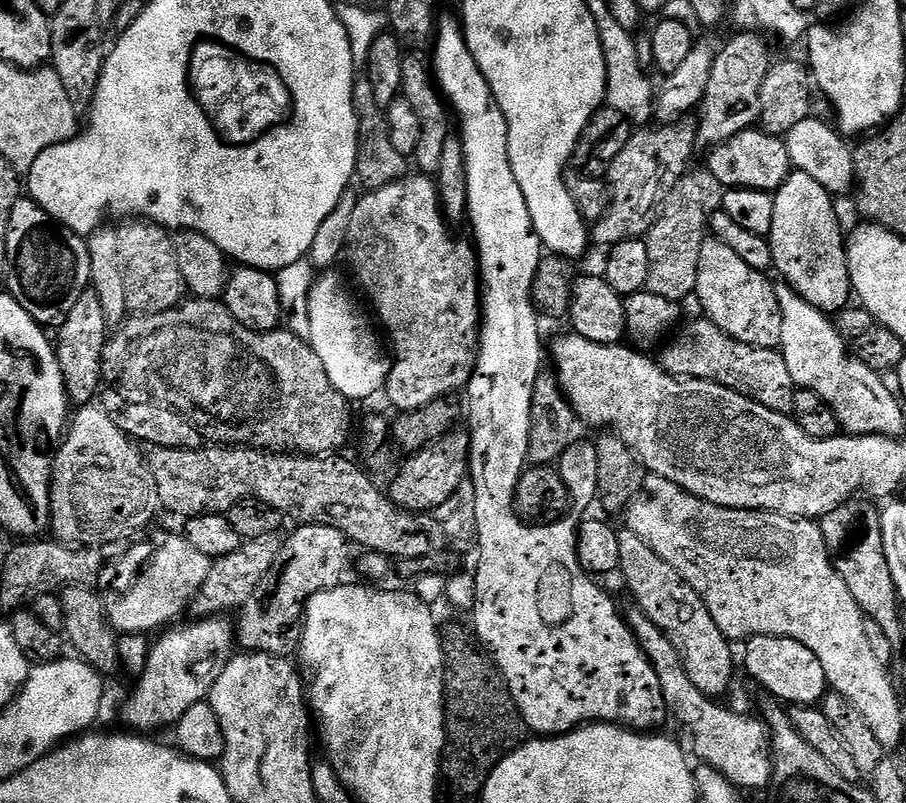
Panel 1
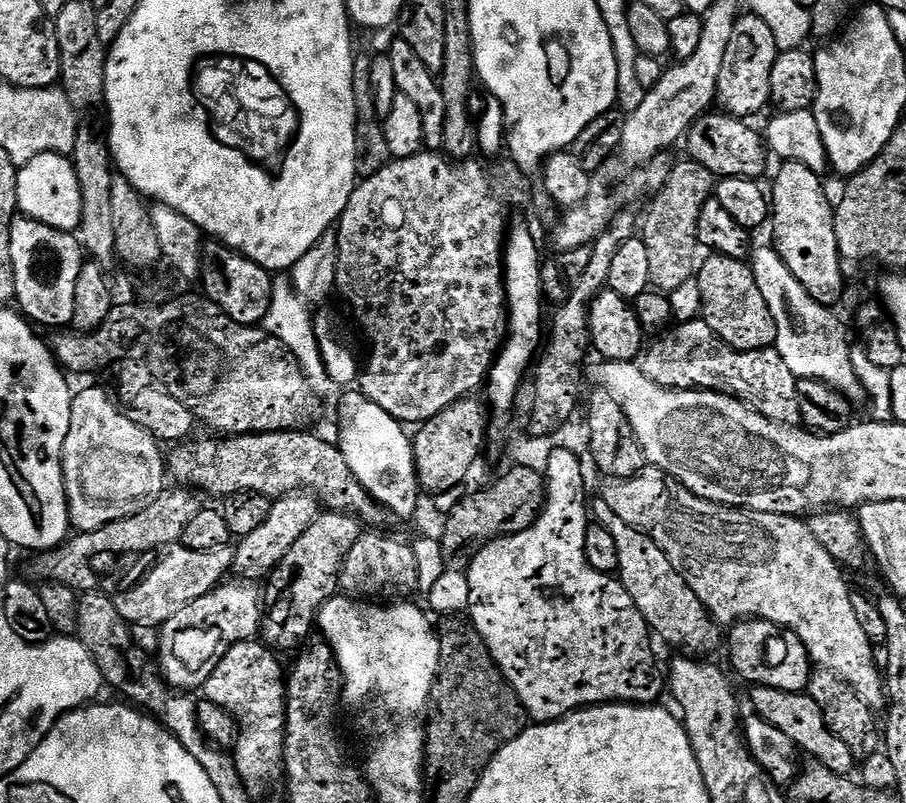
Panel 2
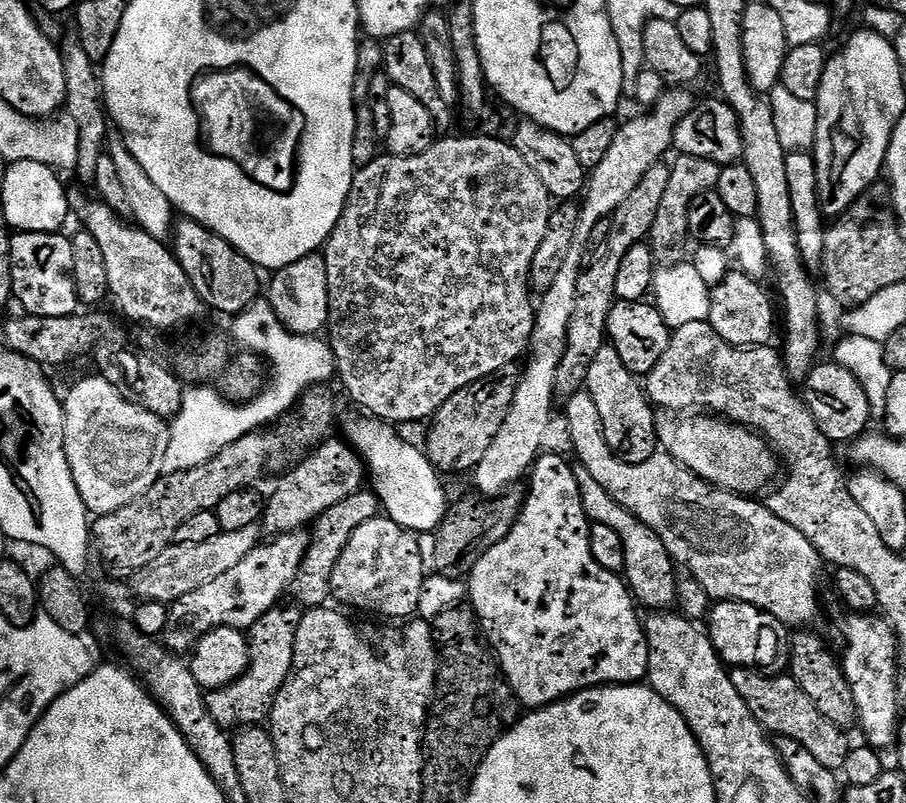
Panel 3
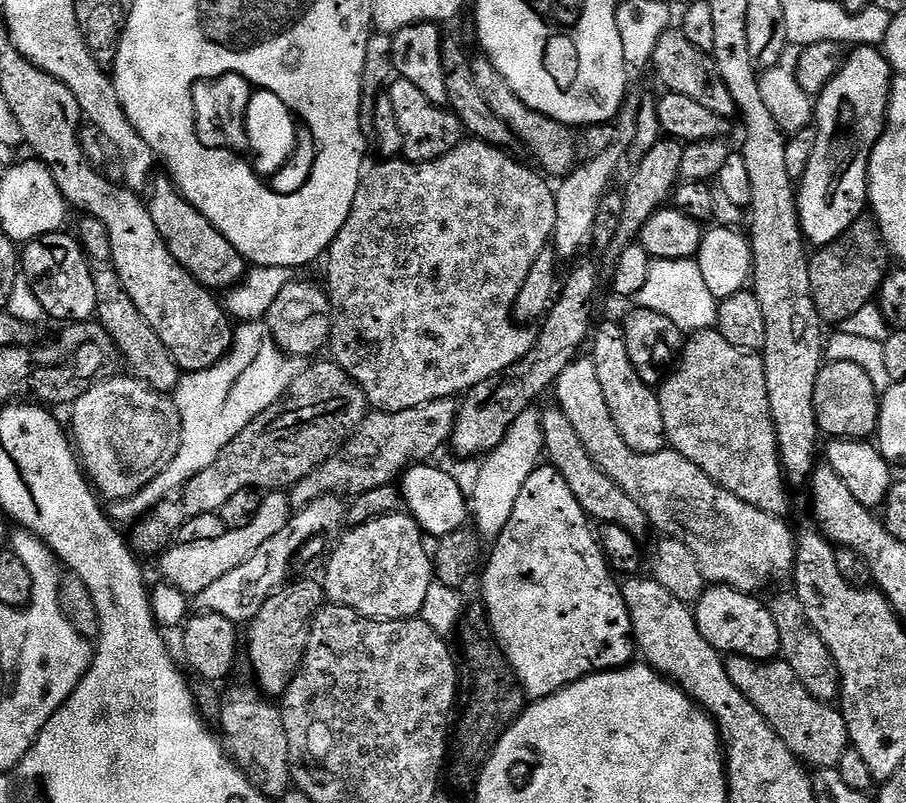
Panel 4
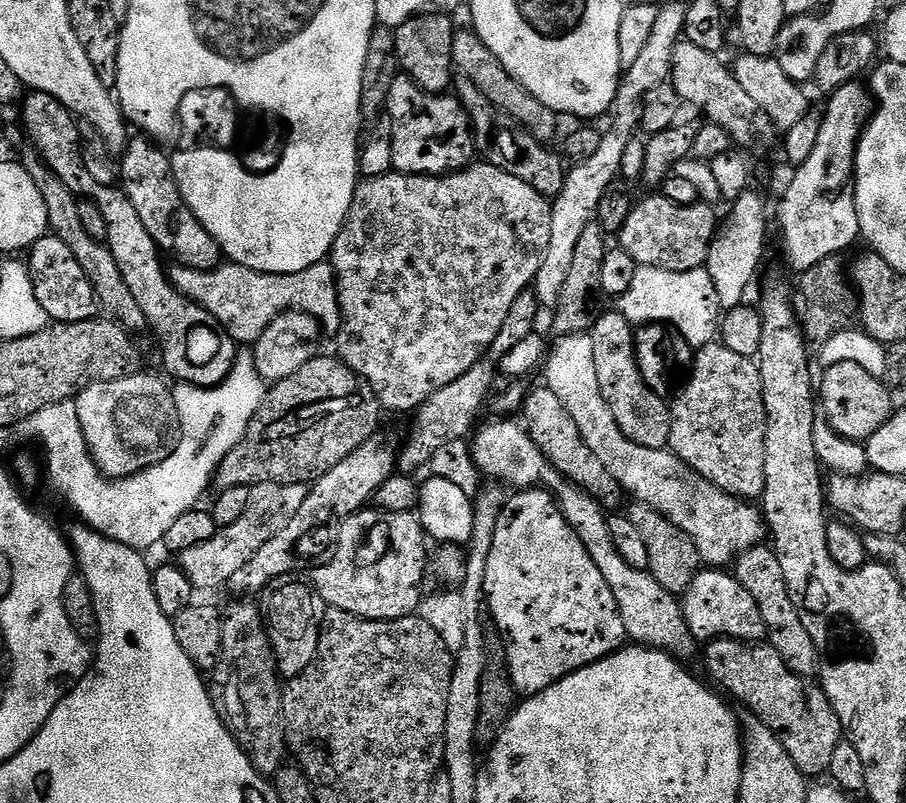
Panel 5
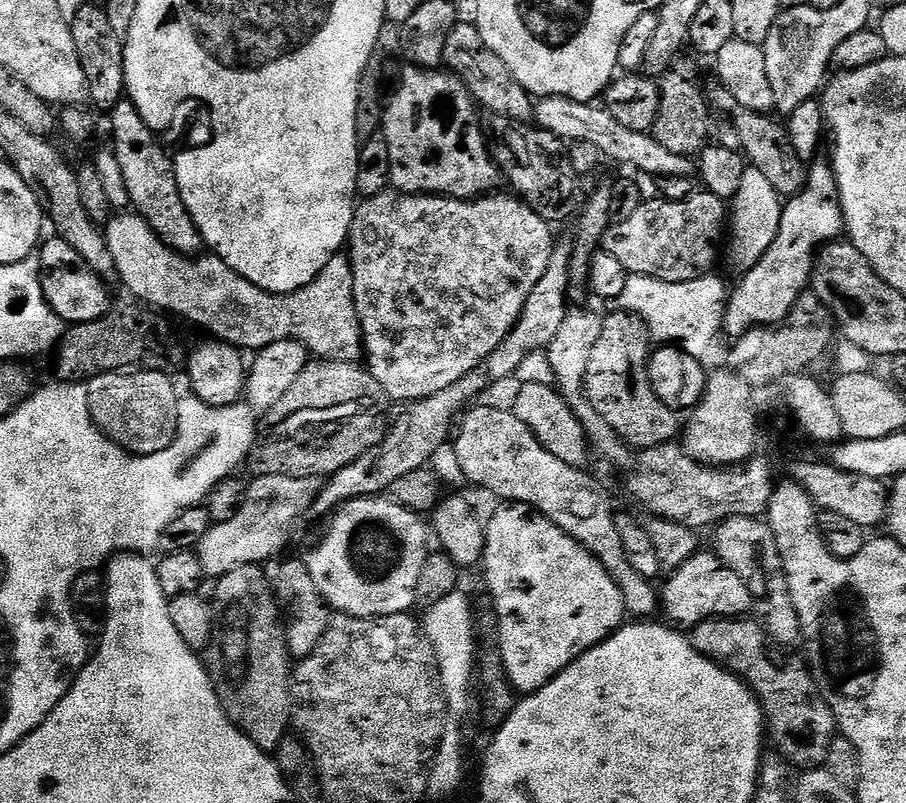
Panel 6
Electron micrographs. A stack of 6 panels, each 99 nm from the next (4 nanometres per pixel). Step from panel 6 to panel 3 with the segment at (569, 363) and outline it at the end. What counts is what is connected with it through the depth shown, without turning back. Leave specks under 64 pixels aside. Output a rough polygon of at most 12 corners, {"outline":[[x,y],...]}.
{"outline":[[588,391],[579,467],[713,601],[781,625],[820,612],[822,561],[759,499],[673,456],[612,453]]}

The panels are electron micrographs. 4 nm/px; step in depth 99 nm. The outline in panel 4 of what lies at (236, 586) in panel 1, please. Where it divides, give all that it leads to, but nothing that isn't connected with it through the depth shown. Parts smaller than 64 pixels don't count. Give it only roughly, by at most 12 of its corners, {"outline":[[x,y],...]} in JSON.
{"outline":[[452,398],[369,411],[329,460],[292,485],[293,509],[355,498],[451,441]]}

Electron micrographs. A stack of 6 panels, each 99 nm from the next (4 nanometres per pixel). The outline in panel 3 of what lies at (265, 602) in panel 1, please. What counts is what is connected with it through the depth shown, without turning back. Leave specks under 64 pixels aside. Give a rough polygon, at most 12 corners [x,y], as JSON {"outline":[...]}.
{"outline":[[361,490],[330,506],[292,583],[295,603],[319,608],[354,530],[377,519],[380,499]]}

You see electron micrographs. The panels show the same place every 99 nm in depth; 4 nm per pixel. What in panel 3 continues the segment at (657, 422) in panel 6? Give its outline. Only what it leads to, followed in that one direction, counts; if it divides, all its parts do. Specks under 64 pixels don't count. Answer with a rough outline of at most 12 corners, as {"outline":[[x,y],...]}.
{"outline":[[618,350],[584,388],[619,460],[657,455],[657,409]]}

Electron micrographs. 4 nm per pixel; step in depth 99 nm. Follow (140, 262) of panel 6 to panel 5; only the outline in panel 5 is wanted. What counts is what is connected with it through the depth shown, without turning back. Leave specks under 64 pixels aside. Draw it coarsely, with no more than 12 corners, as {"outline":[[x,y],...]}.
{"outline":[[172,266],[181,296],[240,346],[284,312],[340,331],[336,269]]}

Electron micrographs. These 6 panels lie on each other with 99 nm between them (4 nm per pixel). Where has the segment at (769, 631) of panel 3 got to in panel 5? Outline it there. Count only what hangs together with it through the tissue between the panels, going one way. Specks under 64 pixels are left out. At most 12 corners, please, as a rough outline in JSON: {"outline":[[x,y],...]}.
{"outline":[[728,570],[682,595],[698,642],[765,639],[758,602]]}

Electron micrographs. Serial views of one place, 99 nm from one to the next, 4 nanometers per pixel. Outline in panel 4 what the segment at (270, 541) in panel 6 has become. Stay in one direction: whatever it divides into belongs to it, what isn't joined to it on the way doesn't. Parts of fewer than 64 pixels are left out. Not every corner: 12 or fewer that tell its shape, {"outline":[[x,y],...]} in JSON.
{"outline":[[283,491],[222,538],[173,543],[161,577],[195,598],[242,566],[294,514]]}

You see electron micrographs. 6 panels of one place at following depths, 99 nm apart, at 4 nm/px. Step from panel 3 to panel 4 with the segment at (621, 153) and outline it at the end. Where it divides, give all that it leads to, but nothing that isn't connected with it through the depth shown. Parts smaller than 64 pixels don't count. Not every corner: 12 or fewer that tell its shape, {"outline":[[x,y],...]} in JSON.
{"outline":[[536,410],[518,414],[483,457],[470,520],[495,542],[526,478],[541,463]]}

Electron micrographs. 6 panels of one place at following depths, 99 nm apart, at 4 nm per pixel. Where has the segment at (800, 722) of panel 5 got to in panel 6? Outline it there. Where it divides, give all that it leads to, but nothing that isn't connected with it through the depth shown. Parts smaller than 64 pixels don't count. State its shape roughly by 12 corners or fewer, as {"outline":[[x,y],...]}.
{"outline":[[755,619],[691,629],[698,654],[739,676],[791,767],[838,736],[807,667],[776,660]]}

